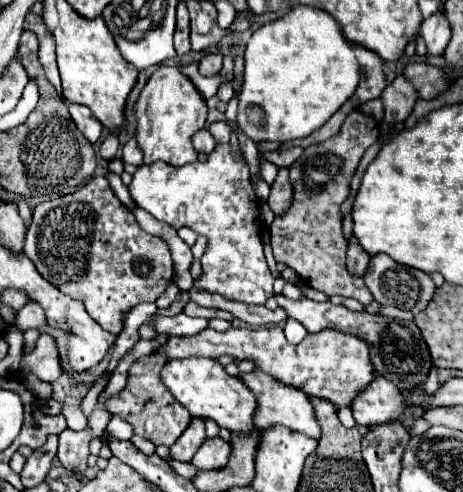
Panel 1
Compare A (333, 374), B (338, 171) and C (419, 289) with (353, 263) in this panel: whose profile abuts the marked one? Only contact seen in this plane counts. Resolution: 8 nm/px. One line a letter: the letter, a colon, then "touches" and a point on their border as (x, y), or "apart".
A: apart
B: touches (346, 265)
C: touches (367, 266)

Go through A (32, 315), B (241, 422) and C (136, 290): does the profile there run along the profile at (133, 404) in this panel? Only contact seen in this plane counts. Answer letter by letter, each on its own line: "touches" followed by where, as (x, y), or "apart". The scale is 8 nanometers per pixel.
A: apart
B: touches (171, 392)
C: apart

